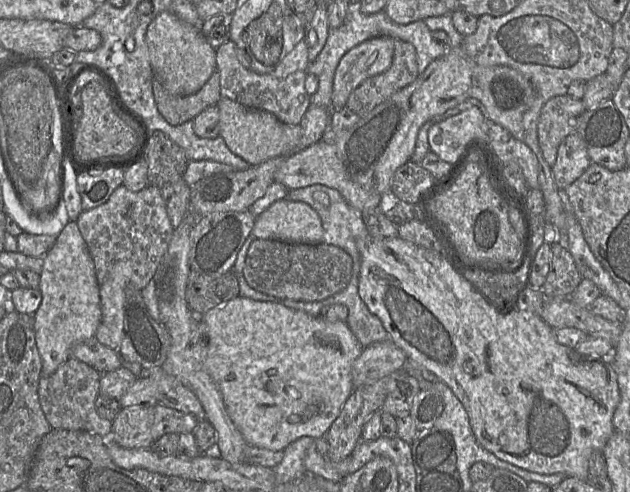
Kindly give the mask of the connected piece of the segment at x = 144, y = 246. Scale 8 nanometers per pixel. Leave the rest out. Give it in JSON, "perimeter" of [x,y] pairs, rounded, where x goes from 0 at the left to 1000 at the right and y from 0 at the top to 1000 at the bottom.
{"perimeter":[[[197,376],[186,380],[165,415],[132,429],[122,445],[124,463],[151,537],[157,581],[160,654],[151,687],[165,703],[189,711],[197,673],[197,616],[200,587],[229,587],[241,569],[262,520],[276,463],[265,435],[256,384],[235,376],[221,390],[210,390]]]}

